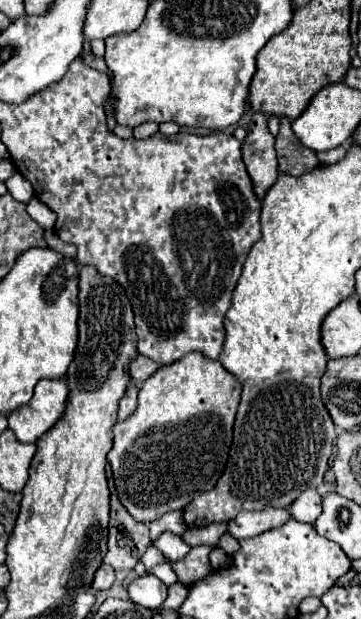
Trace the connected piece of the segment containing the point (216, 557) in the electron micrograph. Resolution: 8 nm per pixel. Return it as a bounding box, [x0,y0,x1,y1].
[209,548,229,570]

